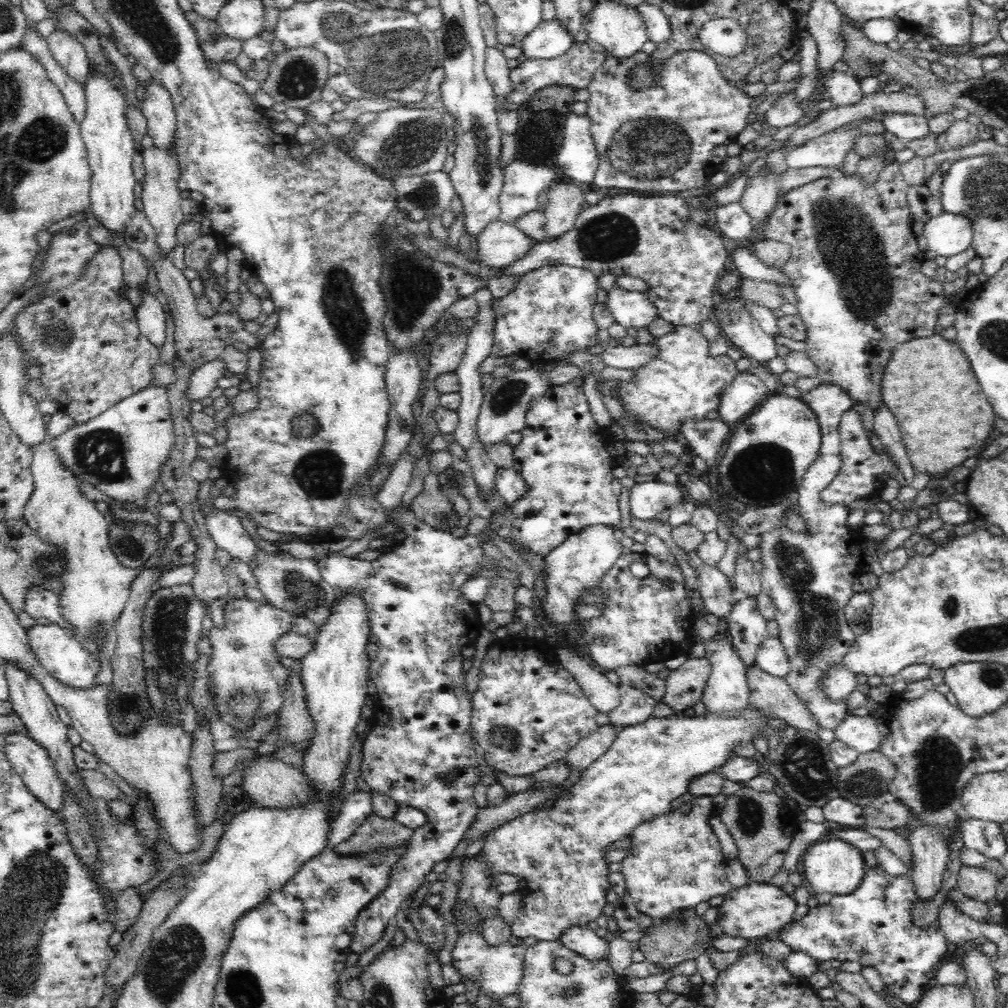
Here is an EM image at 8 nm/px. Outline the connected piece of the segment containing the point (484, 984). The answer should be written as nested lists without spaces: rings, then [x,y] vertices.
[[[482,924],[475,931],[459,935],[451,952],[451,965],[462,975],[463,982],[479,982],[481,994],[491,1000],[500,1000],[513,994],[524,976],[524,957],[526,945],[511,945],[502,943],[498,946],[488,945],[482,933]]]

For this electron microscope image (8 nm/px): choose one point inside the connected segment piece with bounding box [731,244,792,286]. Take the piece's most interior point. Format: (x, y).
(749, 266)

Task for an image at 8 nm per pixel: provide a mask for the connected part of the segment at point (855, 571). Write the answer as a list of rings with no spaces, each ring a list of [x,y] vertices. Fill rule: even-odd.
[[[824,382],[824,384],[818,383],[818,386],[812,392],[803,394],[803,401],[816,414],[822,433],[818,456],[806,471],[797,490],[799,493],[799,515],[804,520],[806,529],[803,533],[800,533],[800,531],[782,525],[759,534],[761,538],[759,548],[763,564],[760,576],[763,592],[772,599],[772,604],[776,607],[777,613],[774,620],[779,629],[779,640],[785,647],[789,659],[791,670],[784,679],[799,697],[799,700],[808,708],[808,711],[814,715],[816,727],[818,729],[828,728],[833,731],[839,726],[841,720],[849,714],[850,708],[846,703],[836,703],[836,701],[832,703],[826,699],[823,675],[830,665],[833,667],[842,662],[842,658],[846,656],[850,646],[856,641],[857,636],[846,621],[844,608],[852,594],[855,593],[852,590],[852,584],[863,573],[861,570],[862,562],[864,562],[871,546],[865,539],[862,530],[857,530],[847,523],[847,516],[851,511],[848,505],[825,506],[823,500],[819,498],[819,494],[836,478],[836,474],[840,470],[839,424],[844,414],[853,409],[854,400],[849,398],[848,393],[839,384],[834,382],[826,384]]]

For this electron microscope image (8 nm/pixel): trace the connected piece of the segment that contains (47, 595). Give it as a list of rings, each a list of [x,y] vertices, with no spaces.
[[[30,587],[25,592],[26,613],[34,620],[45,618],[52,622],[52,625],[60,626],[72,634],[72,627],[62,619],[60,607],[60,595],[44,587]]]

